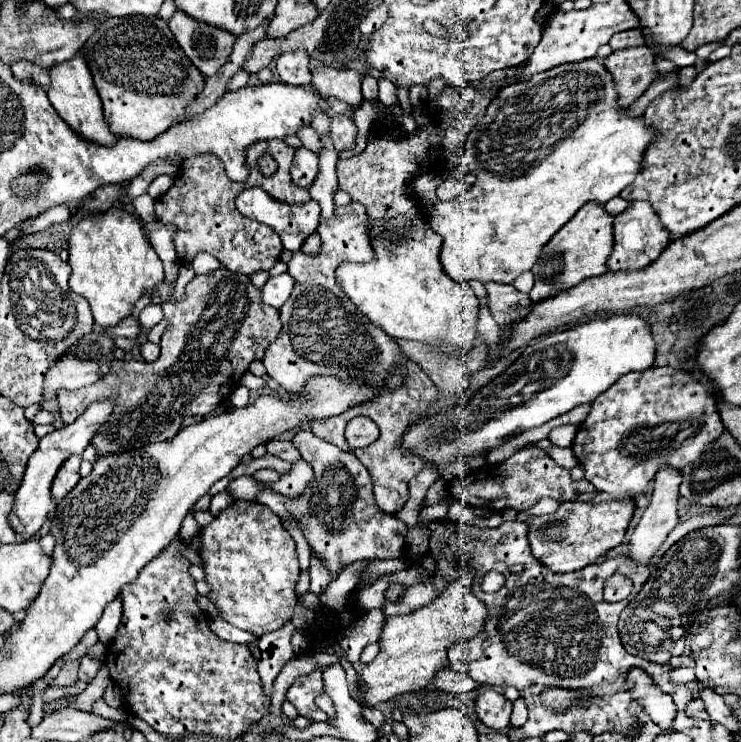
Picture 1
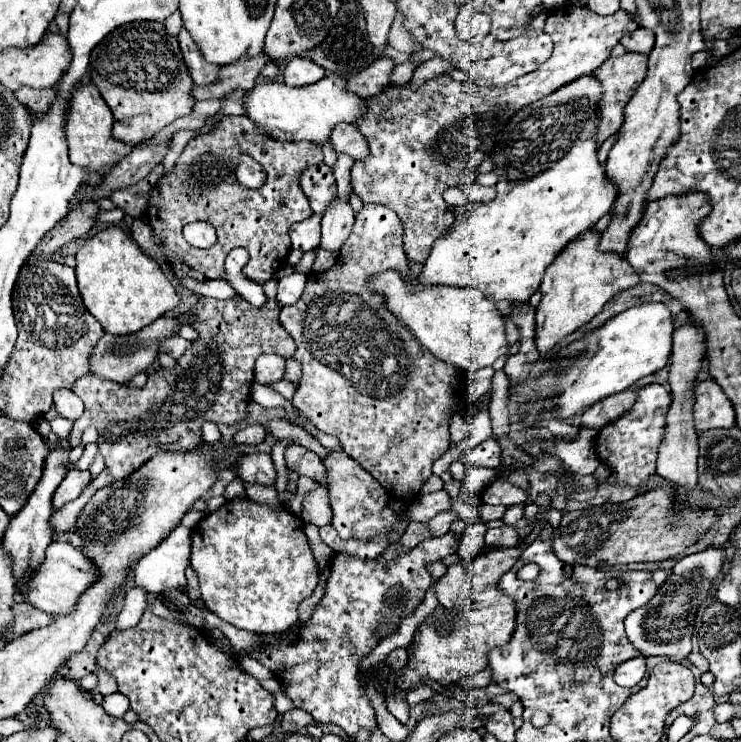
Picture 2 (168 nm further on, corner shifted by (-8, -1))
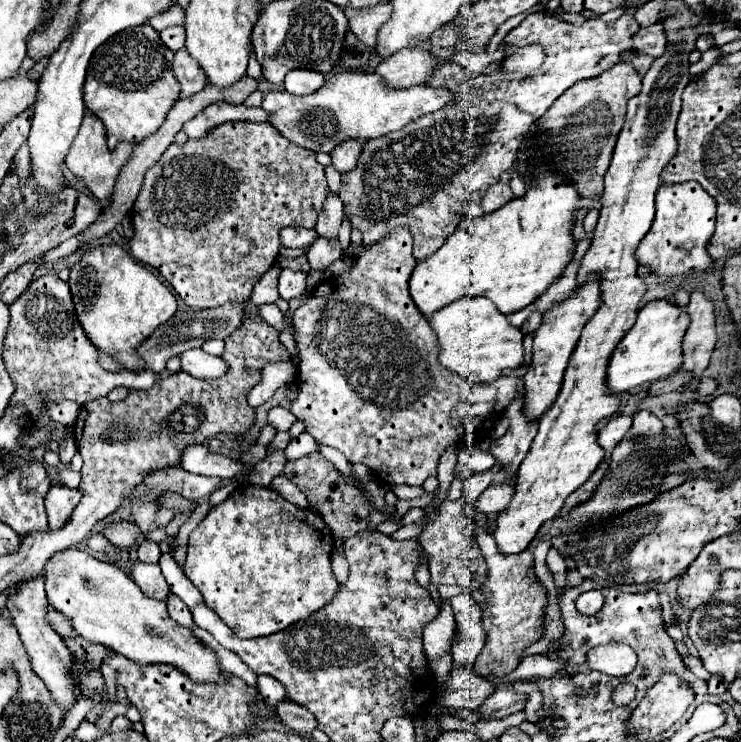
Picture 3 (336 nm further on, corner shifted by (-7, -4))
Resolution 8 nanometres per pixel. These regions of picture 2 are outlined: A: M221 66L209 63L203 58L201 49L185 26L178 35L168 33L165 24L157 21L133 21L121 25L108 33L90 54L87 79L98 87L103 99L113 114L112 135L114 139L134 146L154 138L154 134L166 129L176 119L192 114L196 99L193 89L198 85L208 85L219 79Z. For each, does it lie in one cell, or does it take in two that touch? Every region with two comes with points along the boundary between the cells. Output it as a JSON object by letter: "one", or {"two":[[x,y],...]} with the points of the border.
{"A":{"two":[[176,35],[182,59],[192,81],[196,85]]}}

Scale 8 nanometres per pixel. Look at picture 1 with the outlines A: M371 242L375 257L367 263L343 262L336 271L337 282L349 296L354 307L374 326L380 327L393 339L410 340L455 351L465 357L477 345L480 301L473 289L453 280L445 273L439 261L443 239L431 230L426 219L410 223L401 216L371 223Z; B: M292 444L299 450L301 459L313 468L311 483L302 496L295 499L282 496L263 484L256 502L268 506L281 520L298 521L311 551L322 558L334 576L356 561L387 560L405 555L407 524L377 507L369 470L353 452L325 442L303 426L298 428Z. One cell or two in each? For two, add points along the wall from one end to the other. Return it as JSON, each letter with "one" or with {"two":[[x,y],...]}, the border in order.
{"A":"one","B":"one"}

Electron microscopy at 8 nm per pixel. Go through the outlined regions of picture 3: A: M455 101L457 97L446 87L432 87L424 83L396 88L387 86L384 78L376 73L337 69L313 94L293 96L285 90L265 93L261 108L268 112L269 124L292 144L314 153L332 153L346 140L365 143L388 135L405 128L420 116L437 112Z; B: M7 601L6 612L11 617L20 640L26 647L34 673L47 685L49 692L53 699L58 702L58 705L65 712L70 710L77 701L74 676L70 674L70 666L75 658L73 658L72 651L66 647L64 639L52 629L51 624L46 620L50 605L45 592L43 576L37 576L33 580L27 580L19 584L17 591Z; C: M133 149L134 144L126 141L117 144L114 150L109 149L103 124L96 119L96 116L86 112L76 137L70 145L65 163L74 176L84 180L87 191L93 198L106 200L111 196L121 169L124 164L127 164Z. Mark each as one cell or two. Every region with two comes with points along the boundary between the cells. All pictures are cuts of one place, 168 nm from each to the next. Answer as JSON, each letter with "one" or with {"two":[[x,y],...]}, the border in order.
{"A":"one","B":"one","C":"one"}

